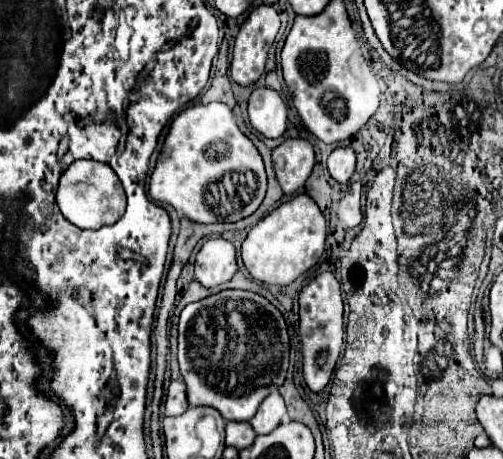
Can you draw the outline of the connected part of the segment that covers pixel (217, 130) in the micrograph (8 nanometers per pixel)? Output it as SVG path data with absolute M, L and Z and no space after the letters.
M210 102L210 104L194 104L182 110L170 124L170 130L164 138L162 150L158 154L156 166L150 174L150 196L162 204L174 206L178 212L182 212L192 222L216 222L218 216L212 212L212 208L206 204L204 192L210 182L220 180L226 172L246 172L252 170L258 182L258 190L255 191L252 200L240 210L240 218L250 216L264 200L266 194L266 172L264 162L256 146L250 138L246 138L240 128L236 126L232 110L222 102Z

